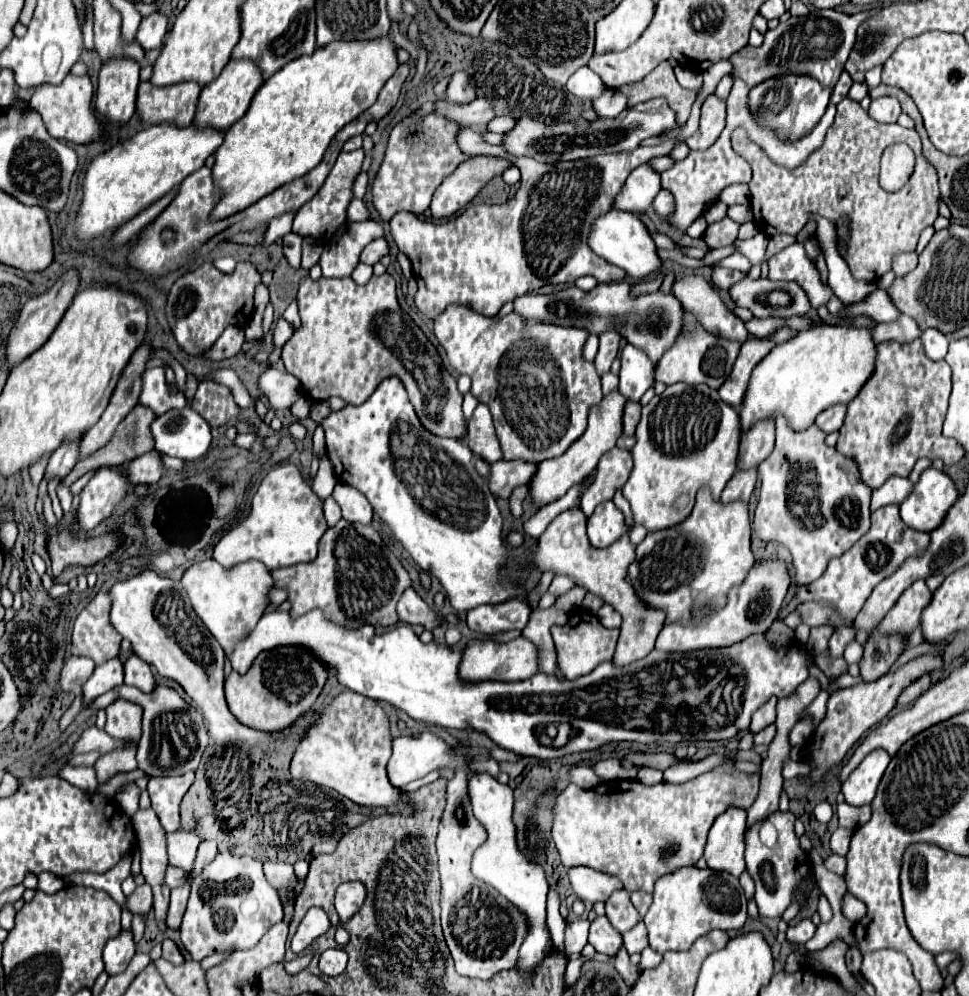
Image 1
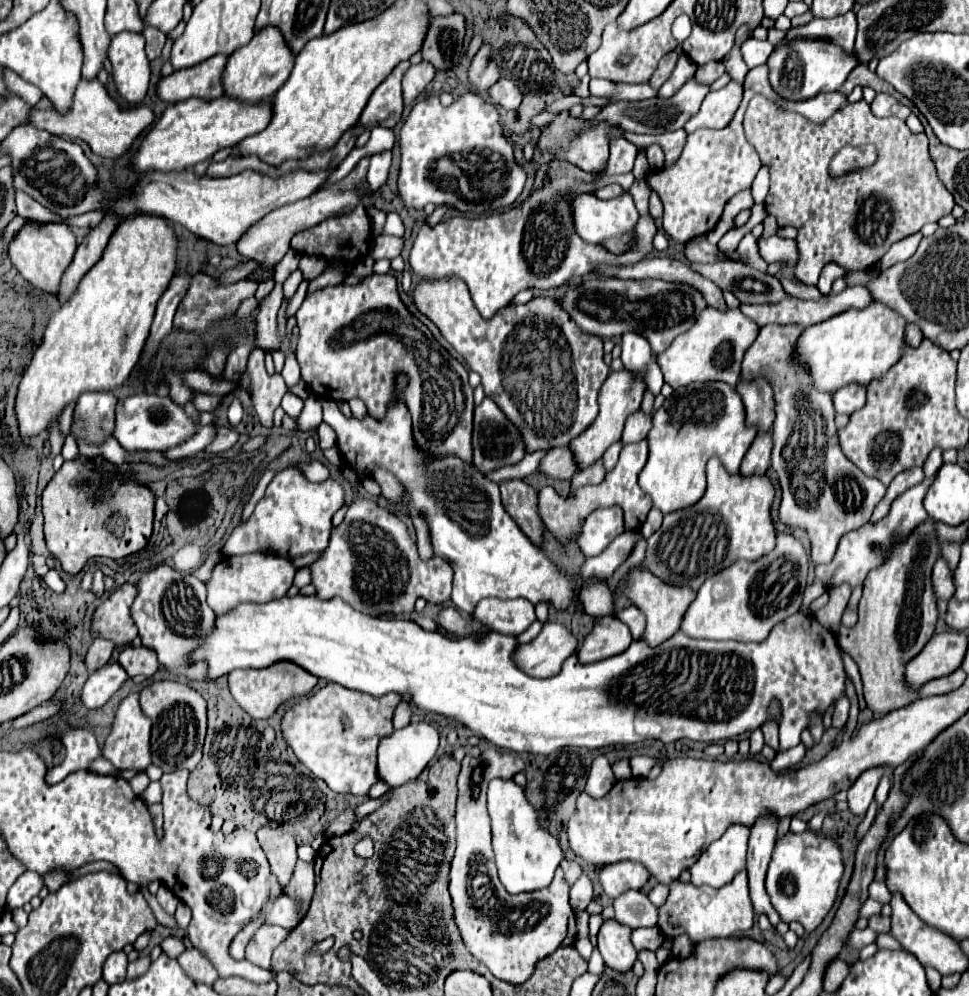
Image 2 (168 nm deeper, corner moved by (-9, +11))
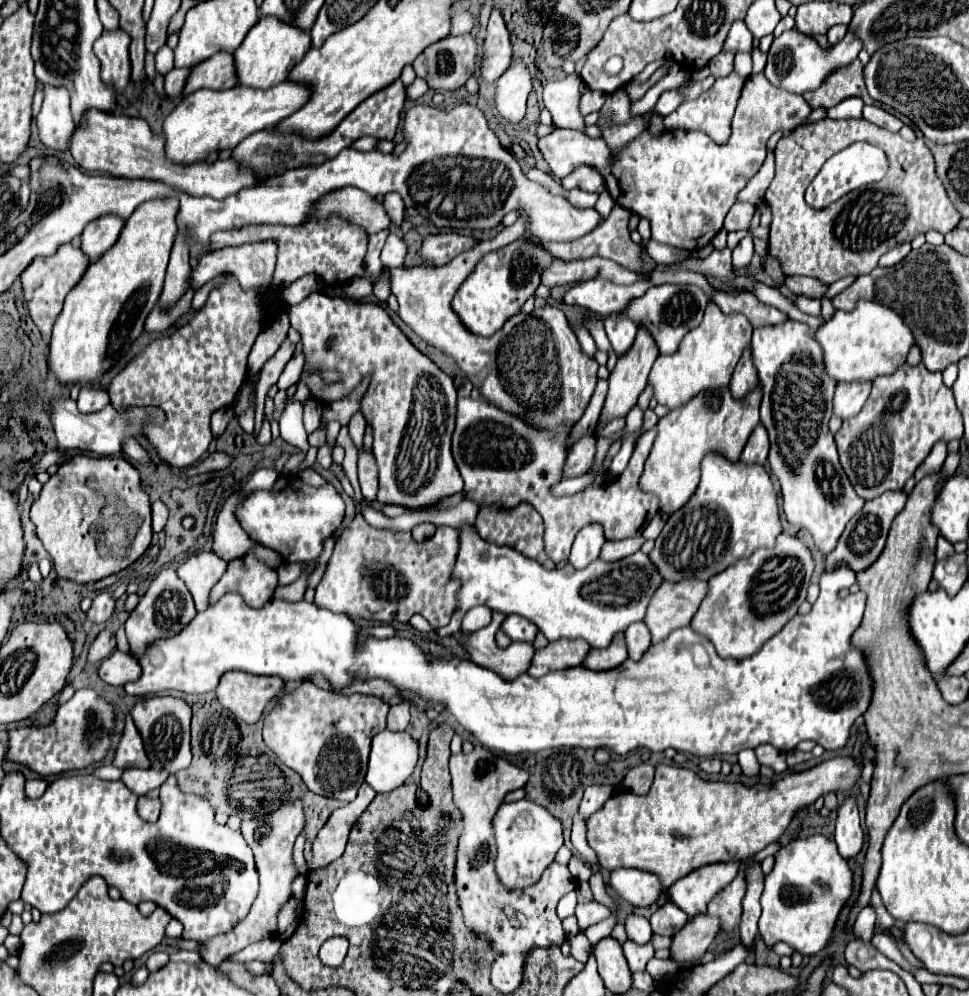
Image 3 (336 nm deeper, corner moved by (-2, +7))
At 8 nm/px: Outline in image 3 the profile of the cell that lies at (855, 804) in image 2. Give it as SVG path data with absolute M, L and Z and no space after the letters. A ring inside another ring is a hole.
M847 796L845 802L839 806L835 842L843 858L853 858L863 846L863 830L861 830L855 796Z

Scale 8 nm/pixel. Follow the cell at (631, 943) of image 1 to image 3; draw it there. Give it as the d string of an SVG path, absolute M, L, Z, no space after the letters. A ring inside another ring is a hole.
M625 940L623 952L625 952L625 958L627 958L627 962L629 962L631 972L645 970L645 964L653 958L653 946L651 946L649 942L647 942L647 944L637 944L637 942Z

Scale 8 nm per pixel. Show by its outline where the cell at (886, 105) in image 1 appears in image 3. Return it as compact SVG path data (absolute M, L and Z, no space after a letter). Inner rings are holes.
M865 106L863 108L863 118L877 124L877 126L881 126L881 128L891 130L891 132L899 132L901 126L903 126L903 122L897 116L893 116L891 112L887 112L879 106Z

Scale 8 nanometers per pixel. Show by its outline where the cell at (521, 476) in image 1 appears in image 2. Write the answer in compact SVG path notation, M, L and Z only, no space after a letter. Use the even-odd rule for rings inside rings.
M570 446L550 450L550 452L544 456L538 472L544 474L544 476L548 476L548 478L570 480L570 478L578 472L578 464L574 462L574 454L572 454Z

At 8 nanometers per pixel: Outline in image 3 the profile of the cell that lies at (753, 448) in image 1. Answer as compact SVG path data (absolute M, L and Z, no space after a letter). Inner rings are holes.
M747 348L731 376L731 384L729 384L729 390L731 390L731 396L735 400L741 400L745 398L755 386L759 386L759 376L755 374L755 366L751 362L751 350Z

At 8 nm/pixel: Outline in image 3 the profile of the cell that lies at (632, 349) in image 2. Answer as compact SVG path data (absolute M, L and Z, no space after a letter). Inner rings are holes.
M609 314L609 316L605 316L605 332L611 340L615 354L623 356L635 342L637 326L631 320L623 318L623 314Z

